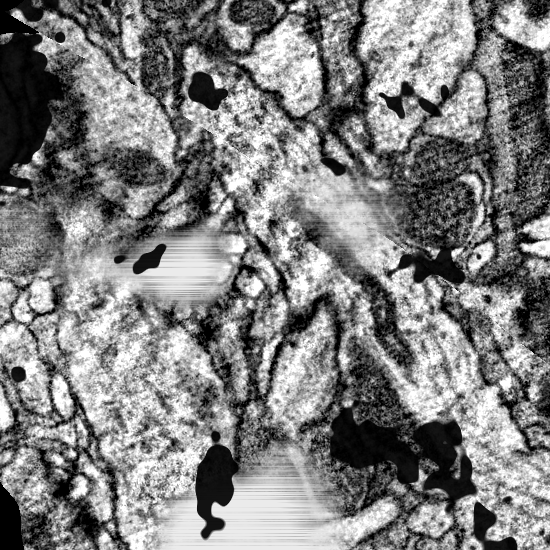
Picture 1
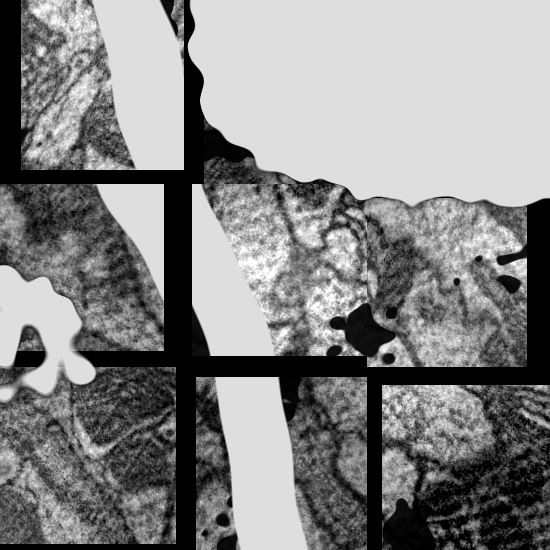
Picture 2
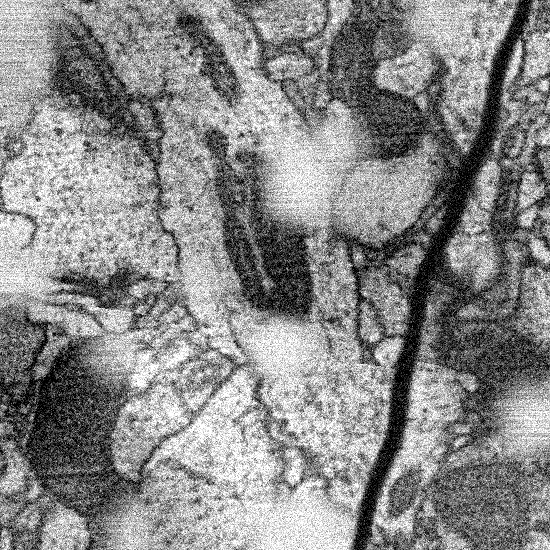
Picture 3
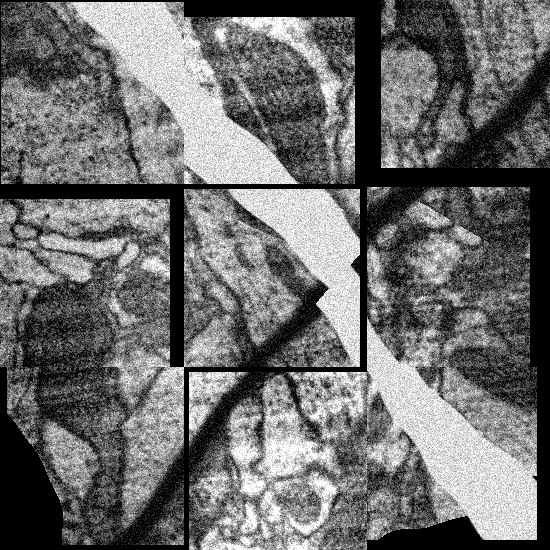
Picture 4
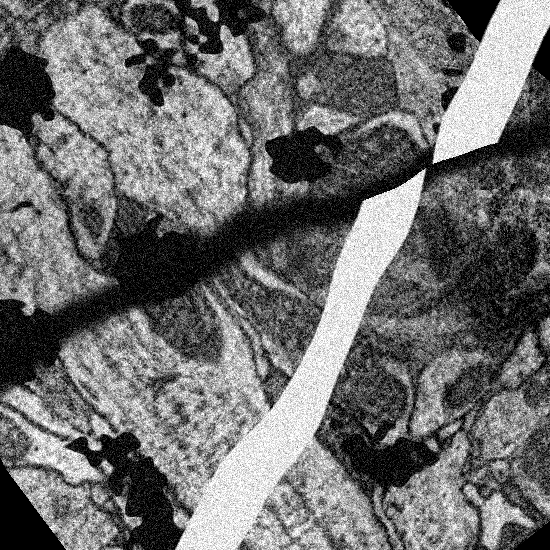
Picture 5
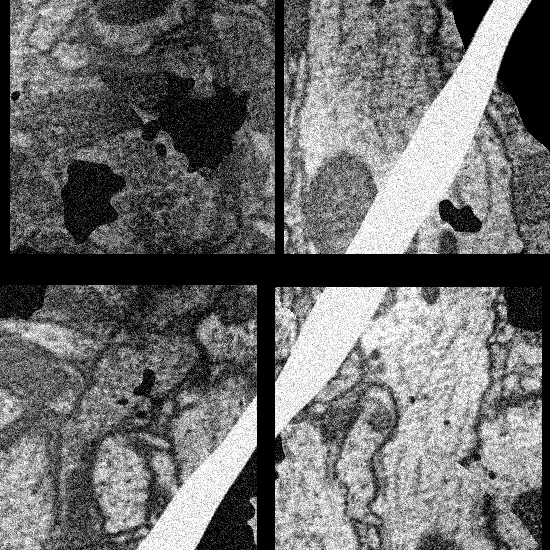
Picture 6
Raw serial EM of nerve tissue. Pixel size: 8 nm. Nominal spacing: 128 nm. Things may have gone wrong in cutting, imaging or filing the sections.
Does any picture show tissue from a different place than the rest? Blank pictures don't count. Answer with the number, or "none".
none

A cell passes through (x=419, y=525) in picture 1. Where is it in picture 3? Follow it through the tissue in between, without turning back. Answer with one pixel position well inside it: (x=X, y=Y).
(x=289, y=66)

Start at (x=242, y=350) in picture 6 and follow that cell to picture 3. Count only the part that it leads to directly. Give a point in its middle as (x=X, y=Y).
(x=391, y=351)

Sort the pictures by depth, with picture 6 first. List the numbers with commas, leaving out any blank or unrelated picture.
6, 5, 2, 1, 4, 3

